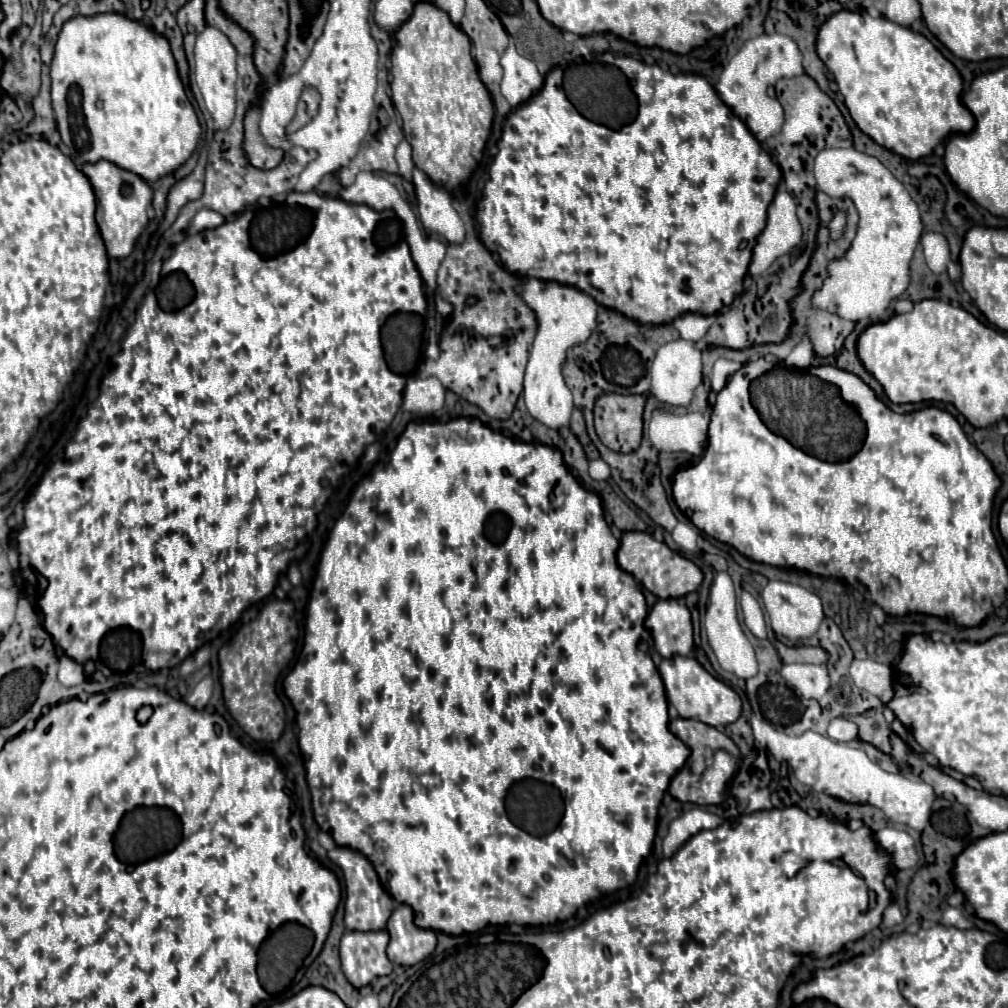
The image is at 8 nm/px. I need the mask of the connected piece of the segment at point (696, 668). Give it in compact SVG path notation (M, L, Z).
M674 655L670 659L662 659L658 671L662 675L668 701L678 709L680 717L696 719L712 727L726 727L740 717L742 711L740 695L724 681L712 677L696 659Z

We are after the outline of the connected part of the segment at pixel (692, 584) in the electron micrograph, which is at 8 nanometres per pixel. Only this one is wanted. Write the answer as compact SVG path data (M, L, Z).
M630 531L622 535L618 563L624 571L628 571L634 579L638 579L650 593L654 593L660 599L684 597L686 593L696 591L704 579L704 573L694 561L682 557L680 553L672 551L666 543L656 541L652 535L642 531Z

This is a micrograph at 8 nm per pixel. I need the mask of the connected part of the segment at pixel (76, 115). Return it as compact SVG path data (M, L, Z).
M116 13L74 17L66 21L56 41L50 75L58 133L62 137L62 143L72 151L72 157L76 157L76 143L72 135L74 125L82 125L90 135L88 151L80 153L86 163L106 159L118 165L120 169L136 173L148 183L168 173L174 173L194 153L202 129L196 111L190 105L180 83L170 45L162 35L154 33L142 23L130 21L128 17Z

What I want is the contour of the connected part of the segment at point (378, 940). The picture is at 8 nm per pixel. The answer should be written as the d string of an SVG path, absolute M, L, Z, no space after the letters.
M346 931L340 941L340 959L346 979L354 987L368 985L374 977L390 975L392 963L386 957L390 935L386 931Z

